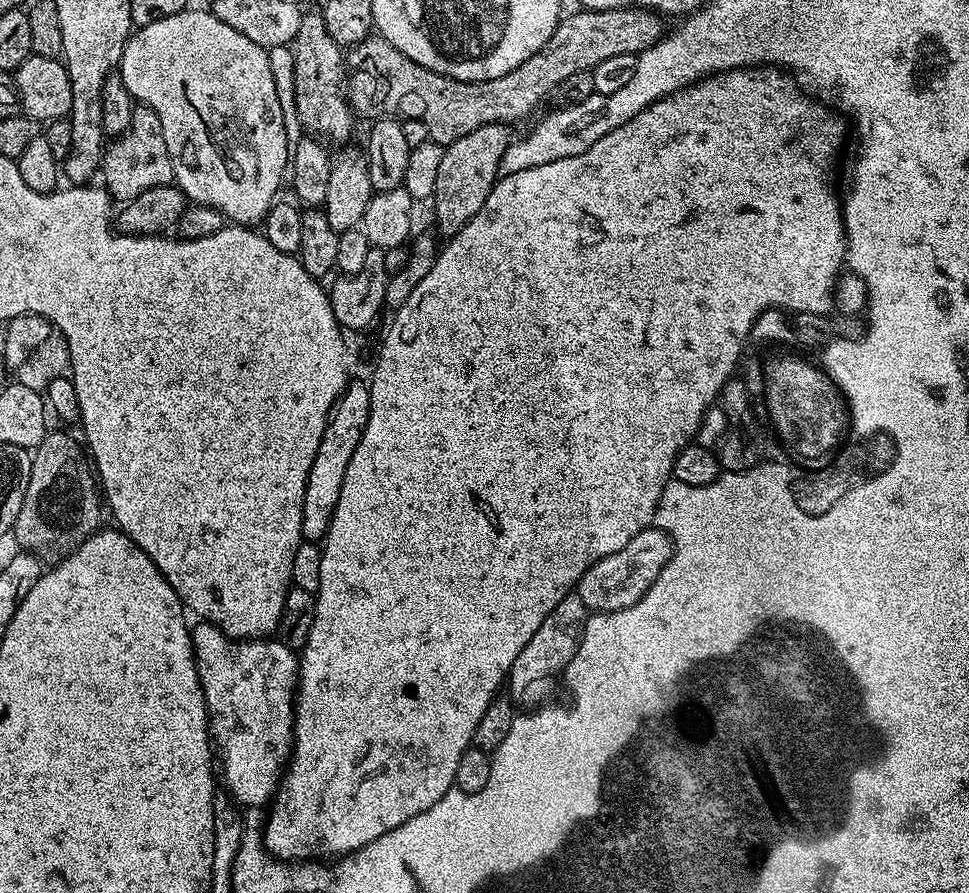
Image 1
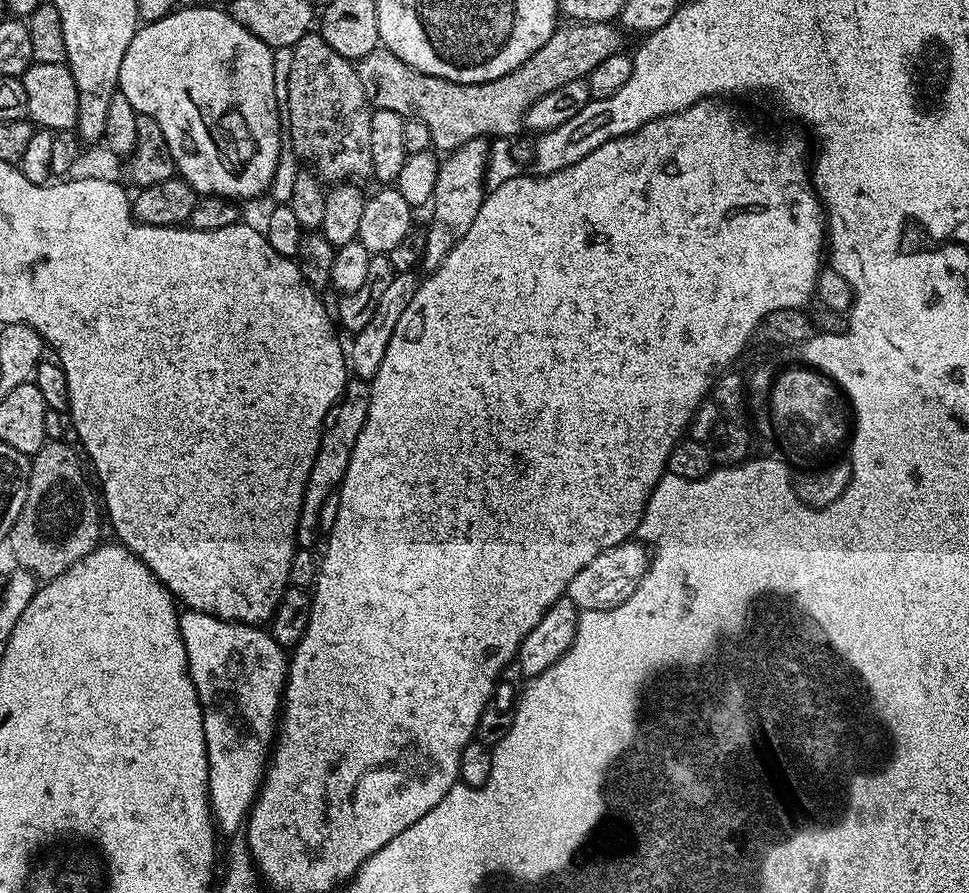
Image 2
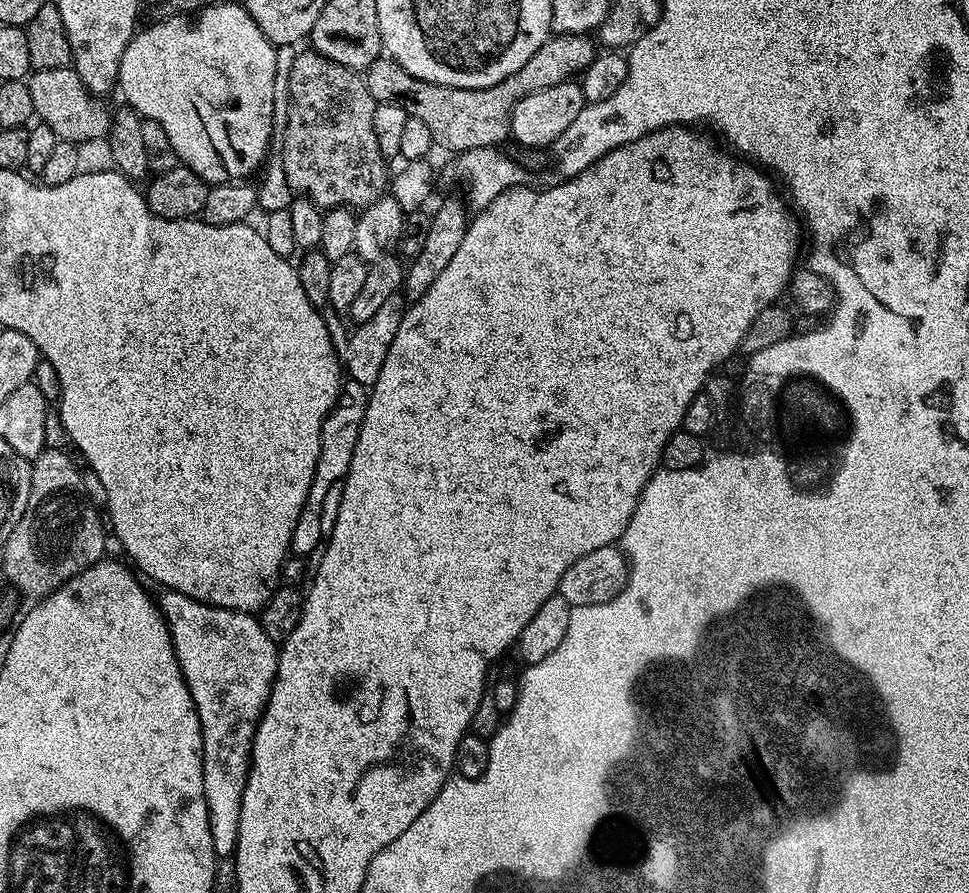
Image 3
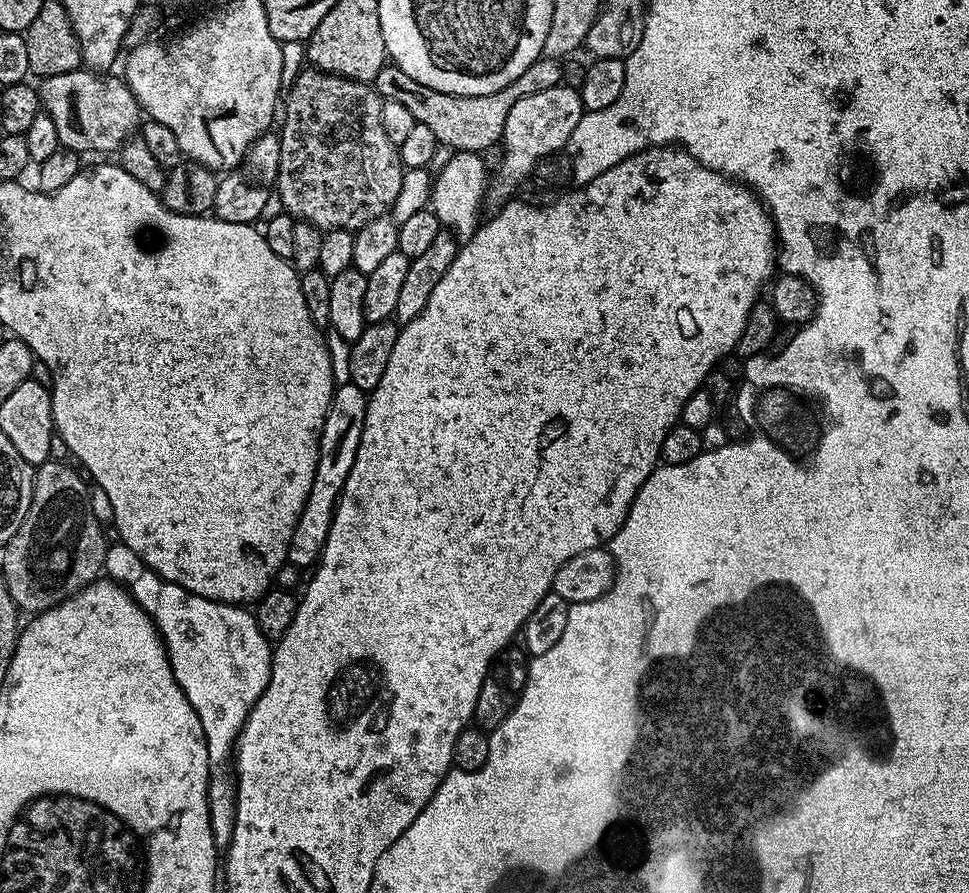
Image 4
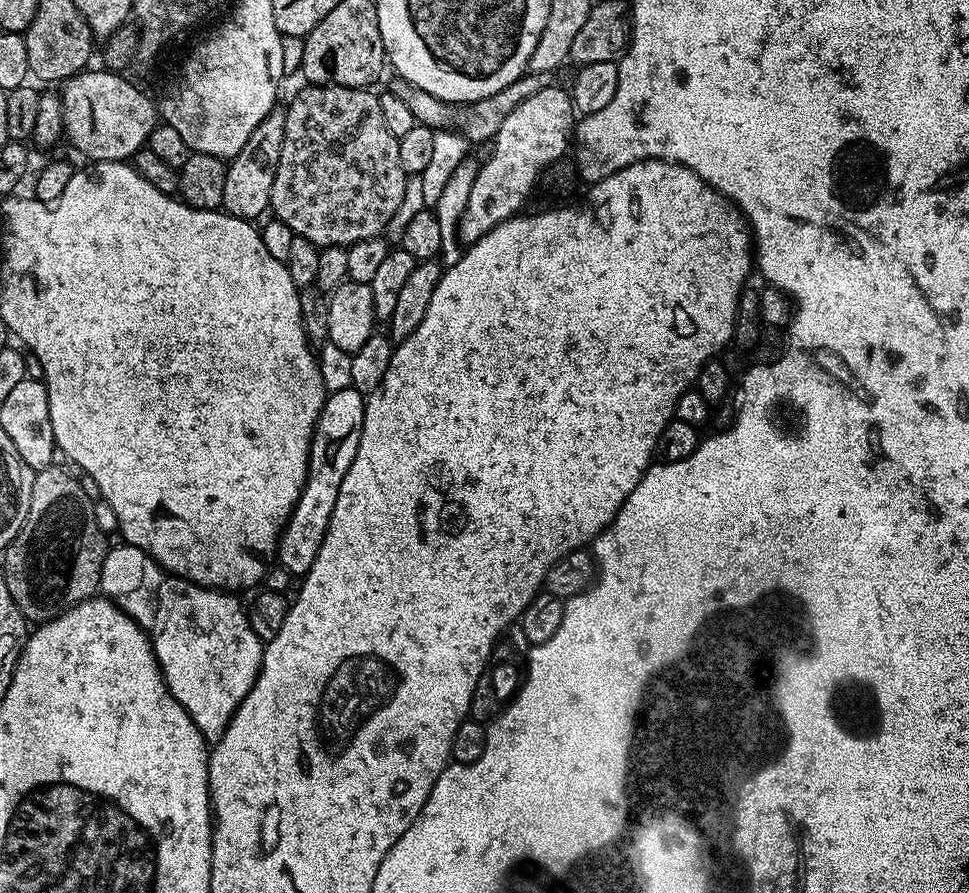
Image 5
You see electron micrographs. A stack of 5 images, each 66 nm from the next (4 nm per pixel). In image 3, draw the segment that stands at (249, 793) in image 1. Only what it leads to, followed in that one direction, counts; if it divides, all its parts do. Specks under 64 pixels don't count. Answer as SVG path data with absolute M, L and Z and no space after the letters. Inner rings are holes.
M164 590L159 594L158 607L168 623L174 654L200 719L210 838L214 838L217 857L228 858L236 850L240 803L252 759L252 739L276 677L278 644L262 630L253 613L203 604L177 592Z

